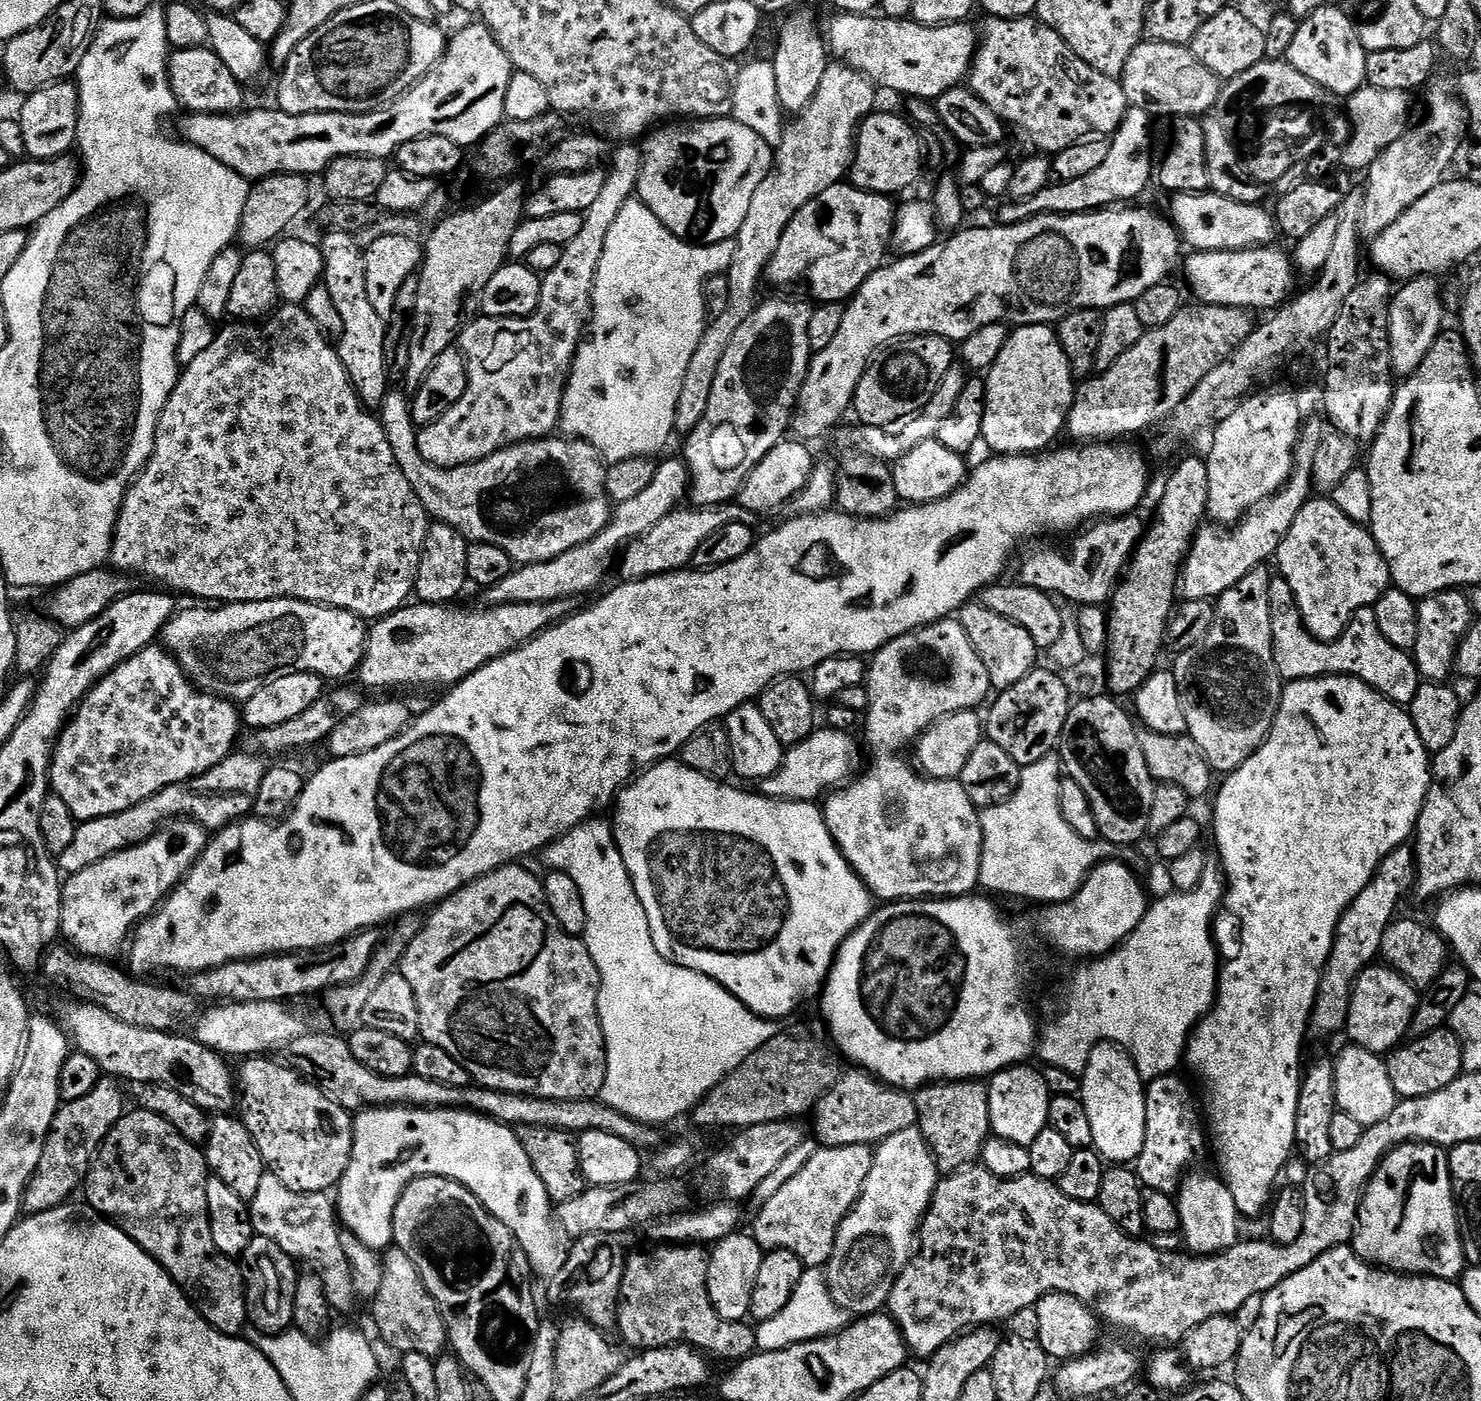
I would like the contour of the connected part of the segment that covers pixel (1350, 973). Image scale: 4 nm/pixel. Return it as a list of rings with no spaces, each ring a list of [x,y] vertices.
[[[1411,847],[1395,848],[1378,866],[1378,870],[1370,886],[1354,898],[1354,902],[1342,914],[1342,918],[1336,927],[1336,937],[1330,950],[1330,958],[1324,967],[1322,978],[1318,982],[1318,994],[1312,1007],[1312,1016],[1308,1019],[1308,1032],[1316,1036],[1332,1036],[1335,1032],[1343,1033],[1348,1026],[1348,1015],[1350,1014],[1350,998],[1358,978],[1366,969],[1373,967],[1374,961],[1380,955],[1382,938],[1393,920],[1397,919],[1400,903],[1404,900],[1407,892],[1411,893],[1416,887],[1416,854]]]

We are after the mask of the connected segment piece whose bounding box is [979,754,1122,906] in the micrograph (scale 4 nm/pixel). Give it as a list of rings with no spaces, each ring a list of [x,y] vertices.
[[[1053,754],[1033,764],[1023,765],[1020,769],[1020,785],[1013,796],[1006,802],[983,809],[979,813],[984,835],[979,887],[985,893],[1001,892],[1004,896],[1017,896],[1020,900],[1037,900],[1040,906],[1062,904],[1077,896],[1080,887],[1097,864],[1121,859],[1121,845],[1082,838],[1074,834],[1074,830],[1070,830],[1066,823],[1066,818],[1062,818],[1062,806],[1058,806],[1061,764],[1059,755]]]

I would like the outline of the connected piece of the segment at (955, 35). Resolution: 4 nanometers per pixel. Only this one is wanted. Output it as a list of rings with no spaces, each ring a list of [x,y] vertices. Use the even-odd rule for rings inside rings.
[[[836,14],[833,17],[828,24],[828,32],[826,28],[826,43],[831,55],[856,72],[861,72],[877,89],[885,88],[888,92],[897,92],[898,95],[904,96],[903,98],[935,102],[939,96],[946,94],[951,88],[961,87],[972,70],[978,51],[977,29],[971,28],[971,23],[968,22],[926,26],[916,23],[911,18],[890,20],[876,14],[871,16]]]

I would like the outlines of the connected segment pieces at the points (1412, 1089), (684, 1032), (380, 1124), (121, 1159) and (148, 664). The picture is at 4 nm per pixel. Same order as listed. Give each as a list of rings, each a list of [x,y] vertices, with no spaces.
[[[1448,1026],[1401,1043],[1387,1057],[1386,1063],[1390,1083],[1393,1084],[1400,1100],[1426,1098],[1426,1094],[1438,1094],[1438,1090],[1446,1090],[1446,1086],[1450,1086],[1450,1082],[1454,1082],[1464,1072],[1462,1046]]]
[[[593,818],[579,824],[574,830],[567,832],[561,840],[556,840],[543,849],[543,856],[551,871],[570,874],[570,878],[574,878],[574,882],[578,882],[578,890],[582,890],[582,902],[586,902],[586,930],[582,939],[584,945],[590,950],[590,958],[594,958],[594,966],[598,966],[598,974],[600,975],[598,1014],[600,1015],[600,1025],[604,1031],[604,1048],[608,1052],[606,1082],[602,1093],[604,1103],[638,1122],[653,1126],[665,1126],[664,1124],[678,1119],[679,1116],[686,1115],[687,1112],[689,1115],[696,1105],[703,1100],[704,1095],[710,1090],[714,1090],[714,1086],[718,1086],[718,1082],[722,1082],[731,1072],[738,1070],[738,1066],[742,1066],[742,1062],[746,1062],[746,1058],[750,1058],[750,1054],[754,1054],[754,1050],[758,1050],[758,1046],[766,1046],[766,1042],[770,1042],[770,1038],[776,1036],[777,1025],[749,1010],[741,1000],[734,998],[734,994],[727,992],[718,982],[714,982],[694,970],[686,970],[682,966],[662,958],[662,954],[658,954],[658,950],[654,946],[654,938],[650,934],[650,922],[646,922],[646,910],[642,910],[642,902],[638,898],[630,874],[622,862],[622,854],[616,845],[616,836],[612,832],[611,823],[604,821],[603,824],[600,818]]]
[[[401,1106],[361,1111],[352,1126],[350,1166],[339,1182],[335,1193],[337,1196],[334,1196],[339,1223],[347,1231],[353,1232],[366,1246],[377,1250],[393,1247],[392,1215],[398,1192],[406,1190],[407,1184],[415,1179],[427,1176],[441,1176],[468,1188],[490,1215],[500,1219],[509,1228],[517,1245],[528,1256],[537,1277],[549,1278],[564,1264],[566,1248],[565,1245],[560,1245],[562,1236],[554,1219],[552,1199],[546,1194],[546,1186],[542,1186],[542,1178],[534,1174],[530,1158],[526,1158],[526,1150],[522,1150],[522,1142],[509,1125],[499,1124],[488,1116],[480,1116],[477,1112],[467,1110]]]
[[[143,1110],[135,1111],[125,1111],[124,1117],[112,1127],[110,1134],[100,1147],[100,1151],[96,1153],[96,1159],[93,1160],[92,1167],[89,1168],[87,1176],[84,1177],[82,1196],[84,1192],[85,1198],[83,1197],[83,1199],[86,1201],[87,1207],[93,1208],[98,1215],[104,1217],[105,1220],[112,1221],[117,1228],[121,1228],[135,1244],[142,1246],[142,1250],[149,1252],[168,1271],[170,1278],[184,1291],[188,1301],[199,1310],[200,1316],[207,1324],[214,1326],[214,1330],[227,1336],[240,1336],[243,1333],[243,1328],[249,1327],[248,1303],[244,1293],[244,1273],[241,1265],[233,1257],[222,1254],[222,1250],[218,1250],[218,1246],[214,1246],[214,1234],[210,1234],[210,1218],[206,1206],[206,1186],[210,1179],[210,1169],[208,1159],[204,1156],[204,1149],[201,1145],[186,1142],[186,1138],[182,1138],[182,1134],[178,1134],[178,1130],[174,1130],[174,1126],[170,1126],[170,1122],[166,1122],[166,1118],[158,1118],[158,1114],[150,1114]]]
[[[149,646],[131,656],[126,662],[119,664],[108,676],[103,676],[85,694],[84,699],[80,702],[80,707],[76,709],[74,715],[64,725],[64,731],[60,733],[60,738],[56,742],[50,769],[50,788],[58,798],[62,798],[62,802],[66,802],[66,806],[70,806],[70,814],[74,814],[77,822],[106,818],[110,814],[122,814],[126,810],[138,806],[138,802],[166,790],[166,786],[174,786],[192,780],[195,776],[206,774],[214,766],[218,766],[226,757],[233,755],[234,749],[237,747],[237,745],[235,746],[236,739],[240,736],[240,728],[242,729],[242,712],[233,701],[222,700],[218,696],[213,696],[211,692],[201,692],[188,679],[180,663],[167,648]]]

